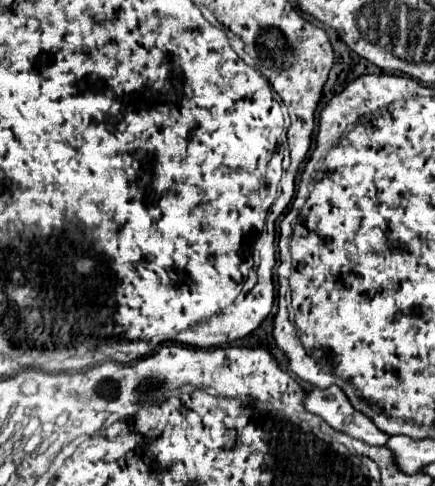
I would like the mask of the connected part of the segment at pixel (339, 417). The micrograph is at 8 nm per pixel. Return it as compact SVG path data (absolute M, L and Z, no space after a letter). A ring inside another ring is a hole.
M336 385L328 389L308 391L304 405L310 413L320 415L330 427L354 439L360 439L360 441L366 441L368 445L378 445L378 447L388 443L390 435L380 433L380 429L376 429L376 425L372 425L372 421L368 421L364 413L354 409L348 397L344 395L344 391Z

